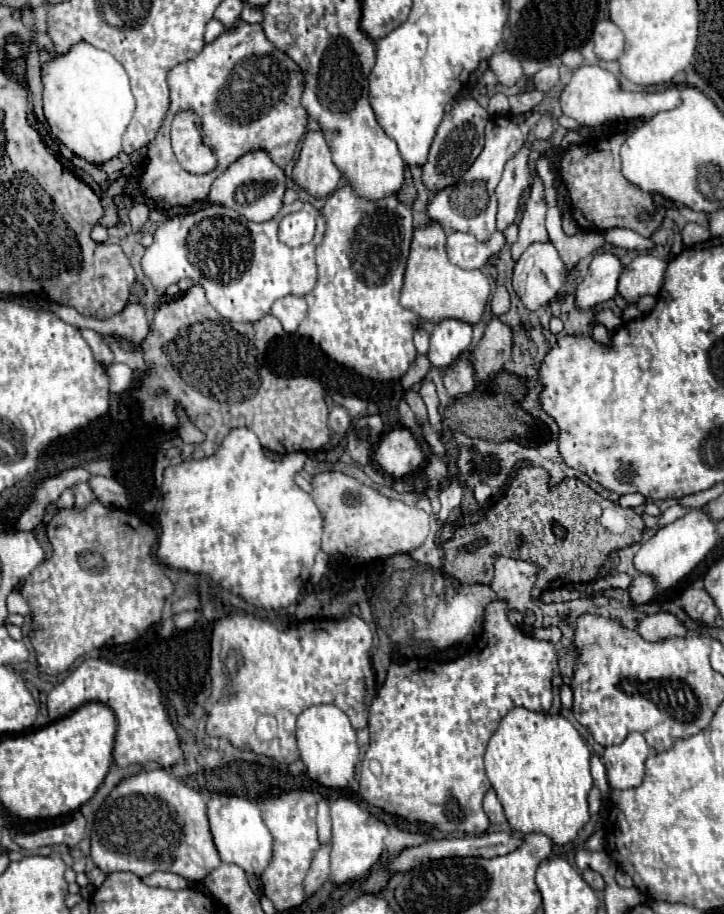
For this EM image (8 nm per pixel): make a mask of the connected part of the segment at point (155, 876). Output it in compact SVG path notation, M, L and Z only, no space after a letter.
M152 872L152 874L144 876L142 882L148 886L162 886L162 888L172 888L172 890L190 886L188 880L184 880L182 876L178 876L174 872Z

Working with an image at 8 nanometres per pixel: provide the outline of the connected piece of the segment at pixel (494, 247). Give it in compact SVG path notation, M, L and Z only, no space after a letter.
M496 230L488 242L476 242L472 234L454 232L448 236L446 246L452 264L466 270L474 270L474 268L482 268L492 256L496 256L504 248L504 244L506 244L504 234Z

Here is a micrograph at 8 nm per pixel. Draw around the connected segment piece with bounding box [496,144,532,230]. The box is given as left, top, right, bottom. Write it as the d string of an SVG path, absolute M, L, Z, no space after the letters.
M524 144L506 162L504 176L502 176L502 180L496 188L496 196L498 196L498 222L496 222L496 228L498 230L506 230L514 222L518 206L520 206L520 196L532 182L532 174L530 174L530 166L528 166L530 152L532 152L532 148L528 144Z

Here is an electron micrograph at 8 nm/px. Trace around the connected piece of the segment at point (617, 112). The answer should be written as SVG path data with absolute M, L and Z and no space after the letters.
M580 66L570 82L564 86L560 94L560 106L564 116L570 116L586 126L602 126L606 122L620 122L620 120L638 120L638 118L652 118L656 112L670 110L680 104L680 88L668 86L664 90L650 92L646 88L642 90L624 90L618 76L610 70L604 70L600 66Z

